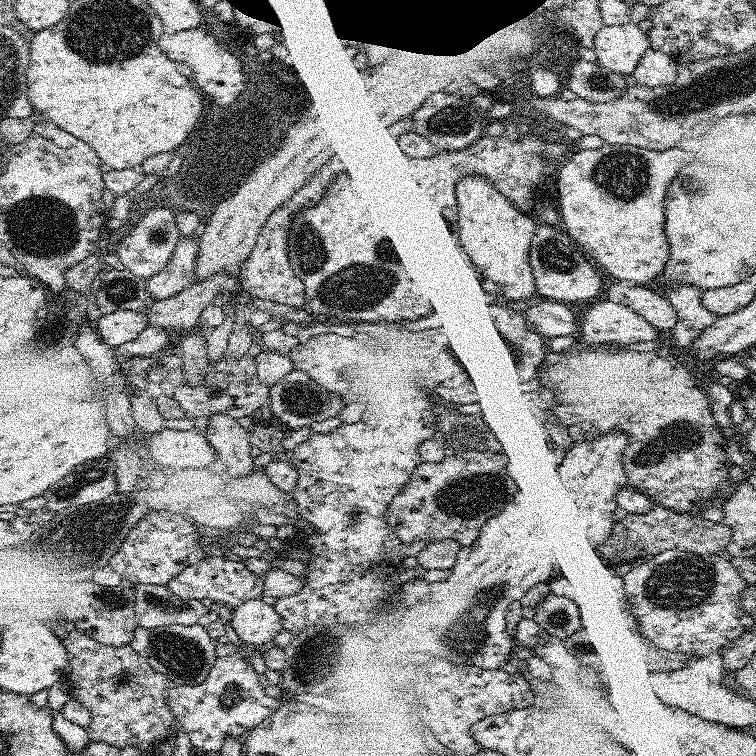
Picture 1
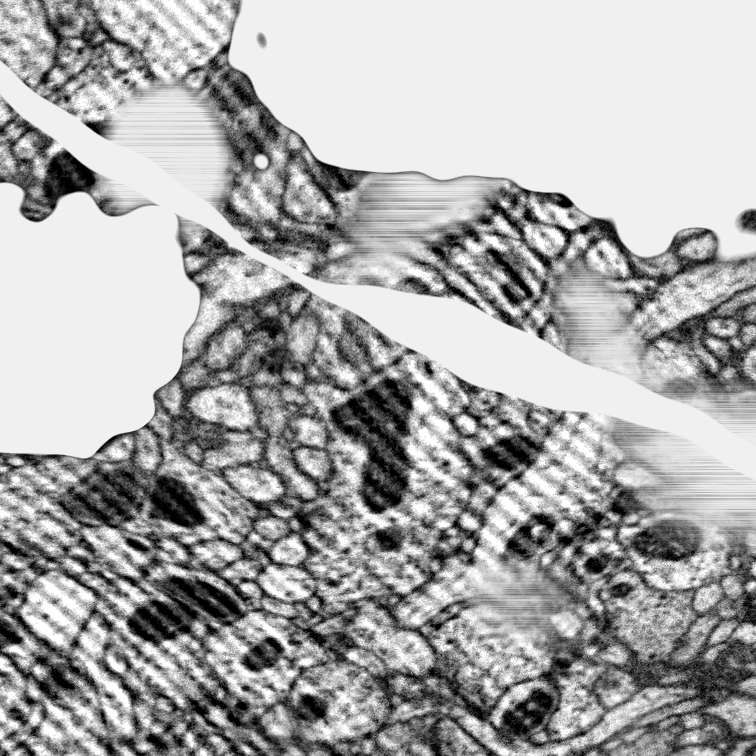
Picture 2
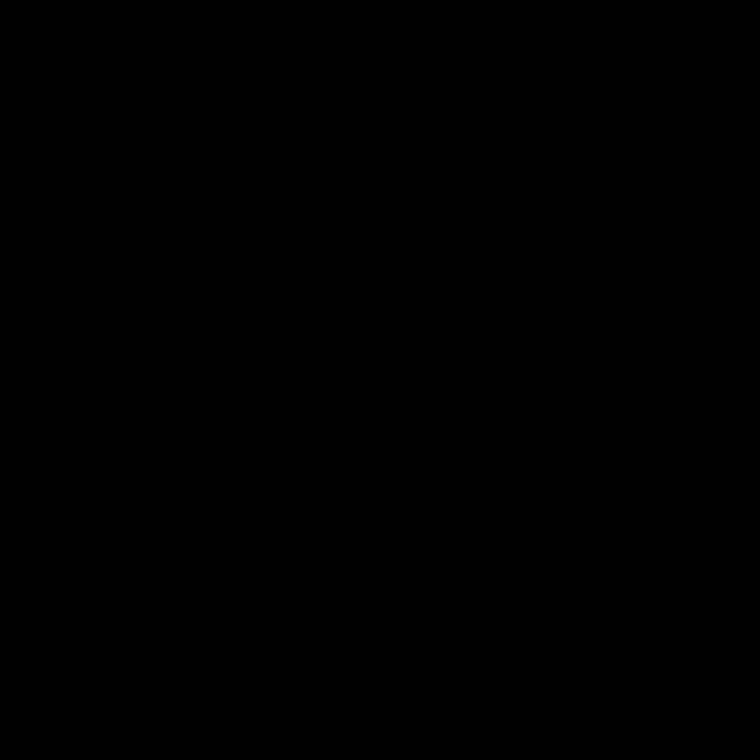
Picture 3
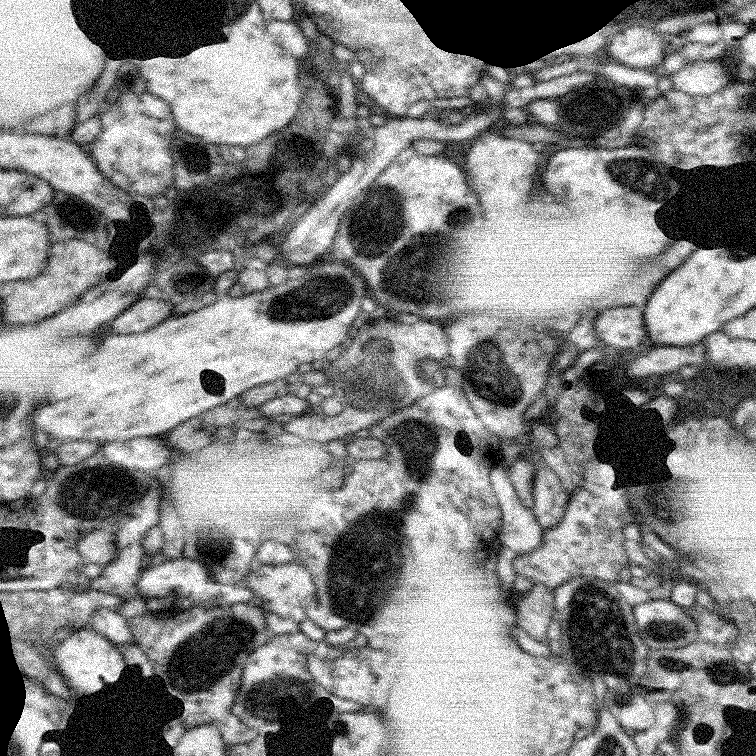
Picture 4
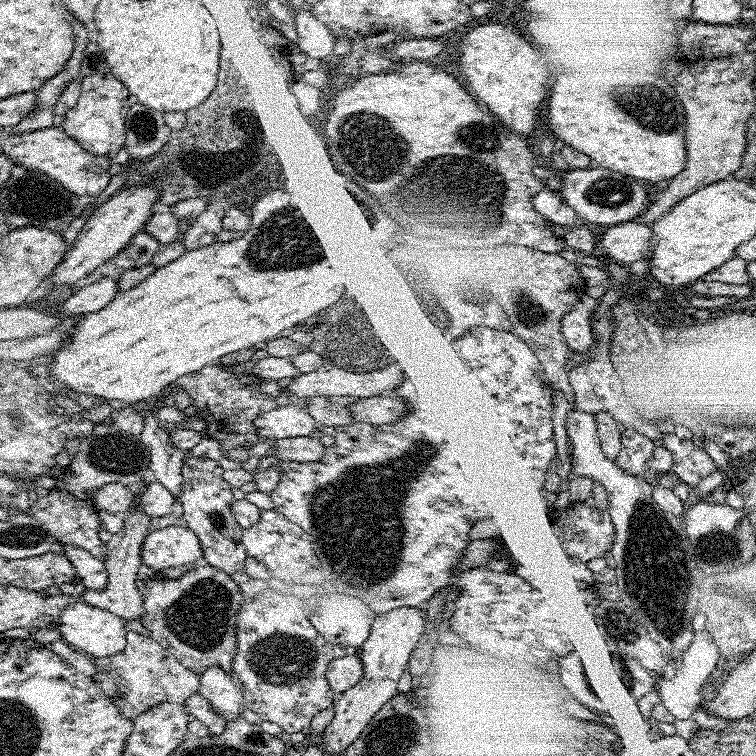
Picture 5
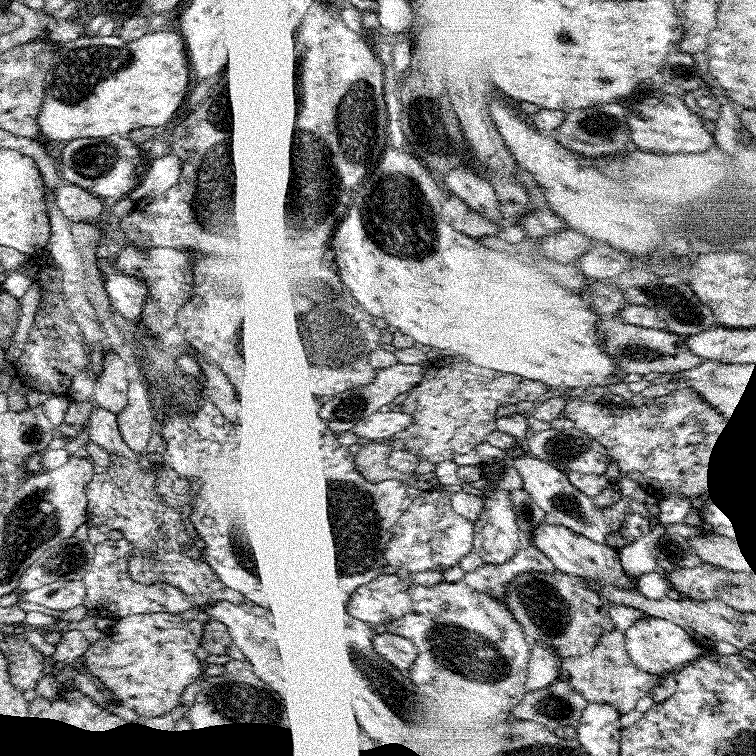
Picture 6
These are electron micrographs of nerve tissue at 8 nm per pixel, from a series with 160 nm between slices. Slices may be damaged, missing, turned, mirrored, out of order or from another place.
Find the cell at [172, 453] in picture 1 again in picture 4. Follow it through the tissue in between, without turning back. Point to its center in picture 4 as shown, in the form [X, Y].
[285, 405]

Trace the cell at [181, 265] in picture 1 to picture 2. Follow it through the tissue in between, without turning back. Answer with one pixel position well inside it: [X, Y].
[190, 236]

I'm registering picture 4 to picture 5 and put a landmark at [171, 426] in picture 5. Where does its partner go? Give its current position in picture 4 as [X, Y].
[187, 459]

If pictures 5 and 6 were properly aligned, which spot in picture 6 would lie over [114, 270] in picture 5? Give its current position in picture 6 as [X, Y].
[620, 282]

